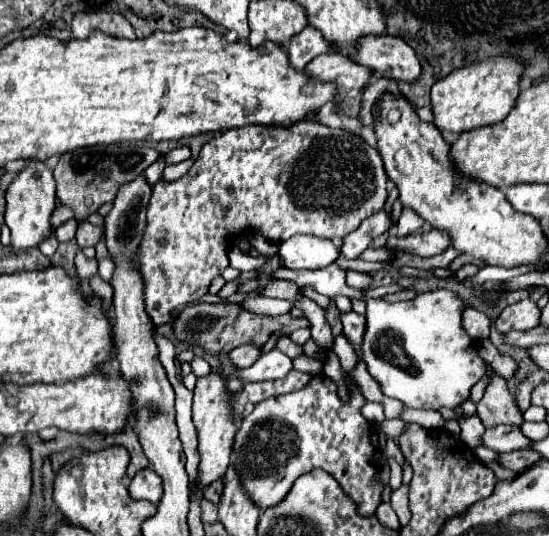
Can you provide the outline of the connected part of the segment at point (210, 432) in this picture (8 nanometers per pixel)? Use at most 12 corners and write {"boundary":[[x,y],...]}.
{"boundary":[[219,374],[199,378],[195,498],[223,478],[235,424]]}

